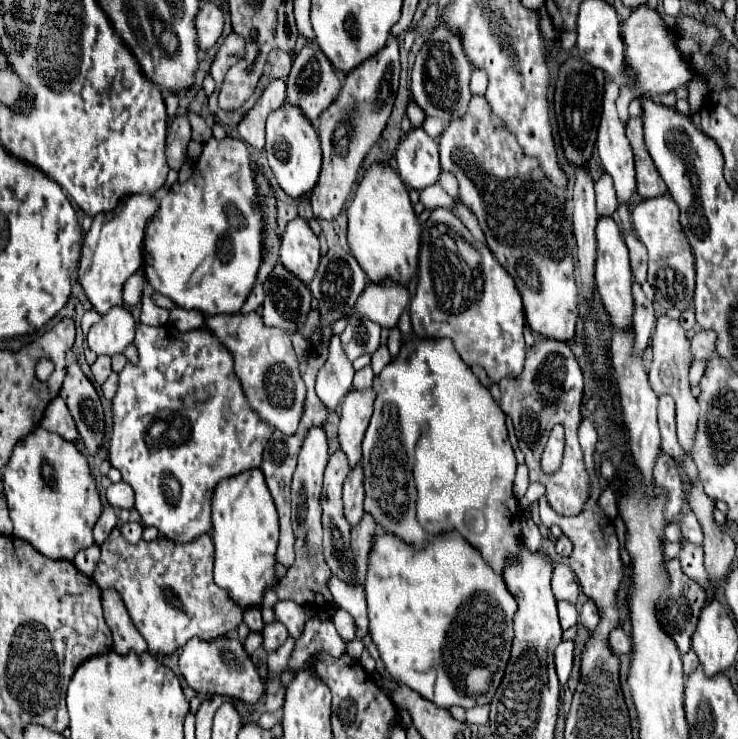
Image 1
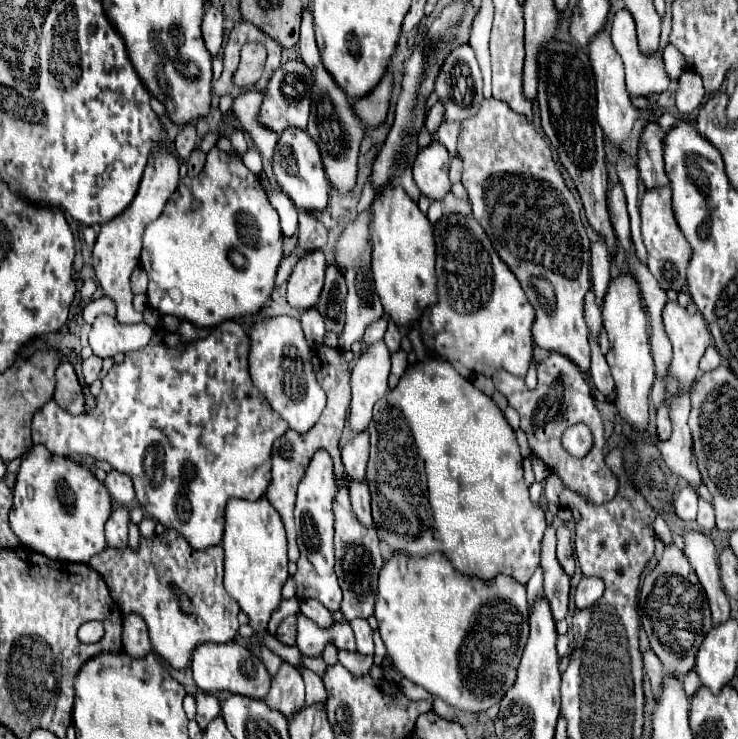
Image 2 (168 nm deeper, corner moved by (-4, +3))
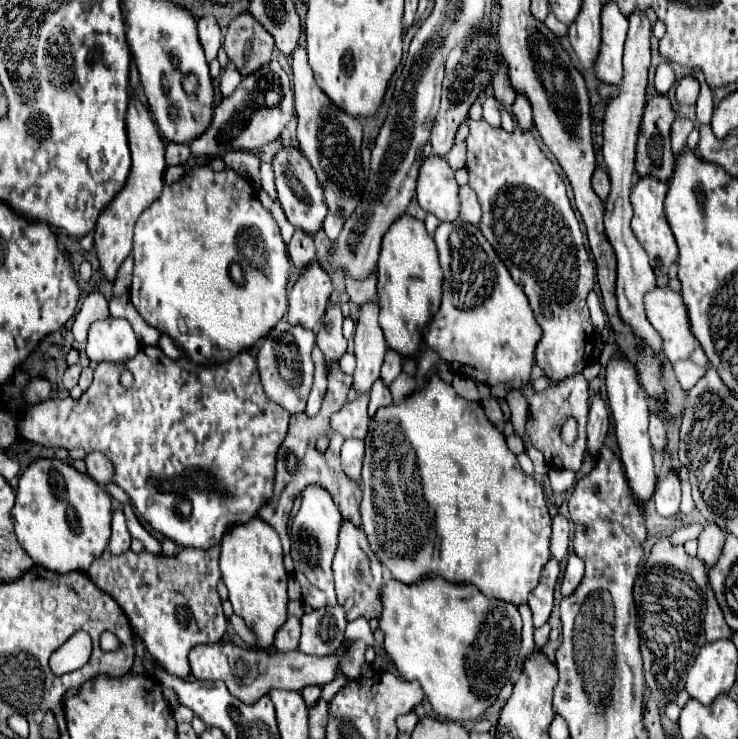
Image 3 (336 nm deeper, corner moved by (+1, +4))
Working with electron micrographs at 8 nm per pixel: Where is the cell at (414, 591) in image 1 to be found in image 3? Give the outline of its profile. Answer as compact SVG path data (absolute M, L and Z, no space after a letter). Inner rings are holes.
M422 577L412 585L392 579L382 587L380 603L382 615L378 623L384 633L384 647L400 675L406 681L418 681L422 685L426 699L440 717L450 721L480 719L504 687L502 675L510 663L508 649L520 647L522 619L518 607L508 601L482 595L476 585L448 583L442 577Z

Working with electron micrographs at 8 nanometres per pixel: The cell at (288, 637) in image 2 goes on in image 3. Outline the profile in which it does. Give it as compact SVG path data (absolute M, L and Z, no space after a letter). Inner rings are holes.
M288 617L286 623L276 631L274 647L278 651L296 651L298 649L298 637L300 637L300 619Z

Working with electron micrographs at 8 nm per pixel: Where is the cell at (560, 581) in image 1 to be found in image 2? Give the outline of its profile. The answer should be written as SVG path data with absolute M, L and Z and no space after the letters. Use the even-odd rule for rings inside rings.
M561 524L557 528L557 558L563 566L563 570L573 576L575 572L575 554L573 554L573 542L571 542L571 530L567 524Z

